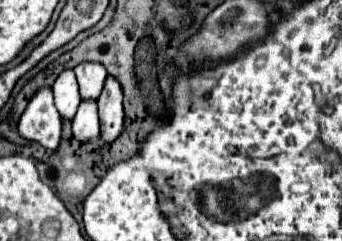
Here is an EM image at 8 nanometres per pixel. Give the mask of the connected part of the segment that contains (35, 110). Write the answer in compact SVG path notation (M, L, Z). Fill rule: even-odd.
M41 86L29 98L17 130L23 138L39 142L47 150L55 150L61 138L61 116L53 104L53 92L49 86Z

